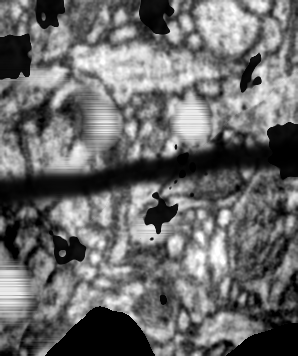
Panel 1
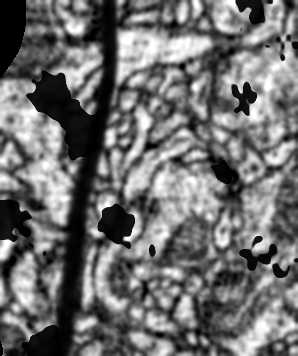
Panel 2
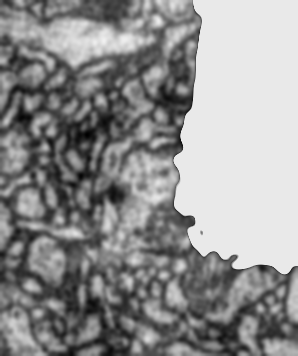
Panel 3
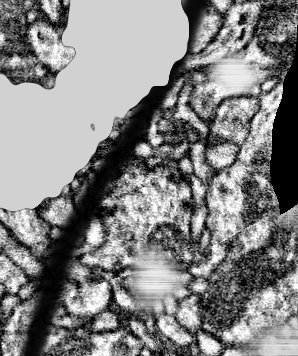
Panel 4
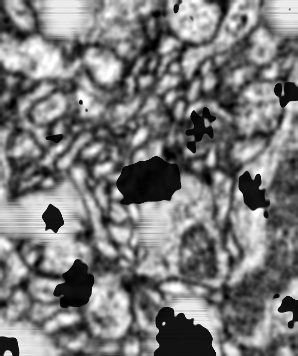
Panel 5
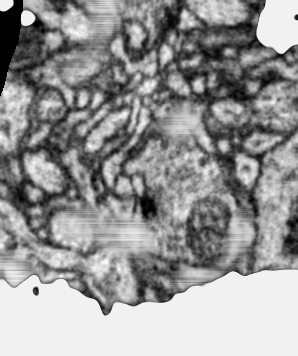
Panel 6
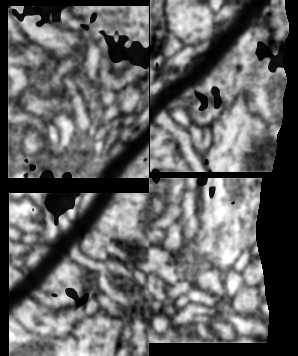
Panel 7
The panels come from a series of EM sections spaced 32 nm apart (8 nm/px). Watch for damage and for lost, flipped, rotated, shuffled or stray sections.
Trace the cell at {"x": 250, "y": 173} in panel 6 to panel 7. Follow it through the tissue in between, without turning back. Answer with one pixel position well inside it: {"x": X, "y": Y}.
{"x": 202, "y": 138}

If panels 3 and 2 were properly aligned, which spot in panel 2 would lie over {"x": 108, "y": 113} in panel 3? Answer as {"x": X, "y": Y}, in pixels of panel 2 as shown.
{"x": 147, "y": 122}

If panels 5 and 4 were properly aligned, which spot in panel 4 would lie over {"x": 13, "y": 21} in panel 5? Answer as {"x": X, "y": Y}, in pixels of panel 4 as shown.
{"x": 50, "y": 15}

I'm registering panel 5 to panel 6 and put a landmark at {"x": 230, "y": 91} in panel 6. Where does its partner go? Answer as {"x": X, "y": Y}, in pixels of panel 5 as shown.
{"x": 206, "y": 101}

